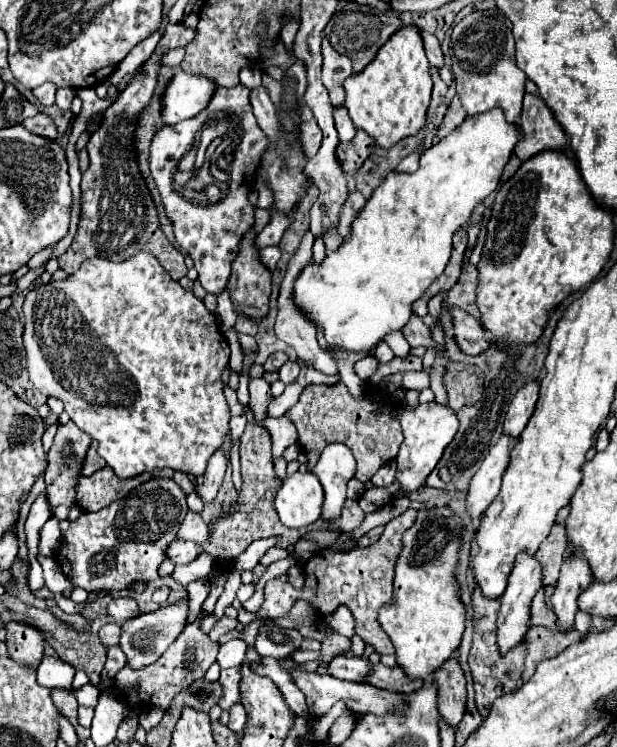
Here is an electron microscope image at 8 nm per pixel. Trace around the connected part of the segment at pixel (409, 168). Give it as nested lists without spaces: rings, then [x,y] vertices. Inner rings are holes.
[[[415,151],[415,153],[411,153],[407,159],[403,159],[403,161],[397,165],[397,169],[395,169],[395,171],[413,173],[413,171],[417,171],[417,163],[419,163],[419,153]]]

